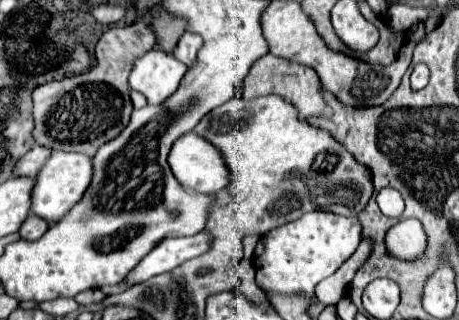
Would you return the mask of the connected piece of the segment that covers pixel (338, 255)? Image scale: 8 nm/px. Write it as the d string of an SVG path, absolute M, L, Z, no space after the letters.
M309 212L299 220L279 226L269 232L265 252L253 260L257 270L257 284L267 290L277 290L283 294L305 292L311 298L311 304L317 302L315 286L335 274L343 262L347 262L363 238L363 226L357 218L345 218L331 212Z

